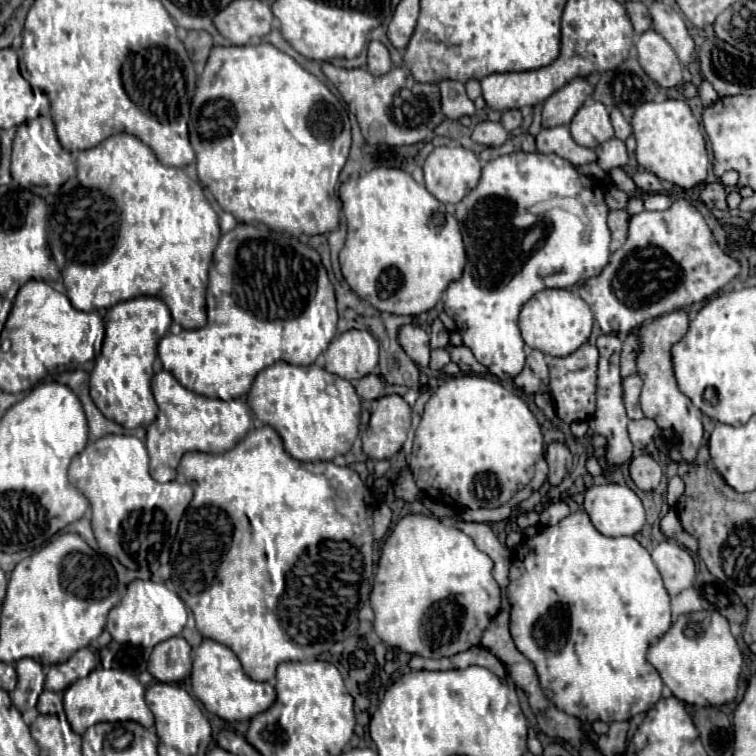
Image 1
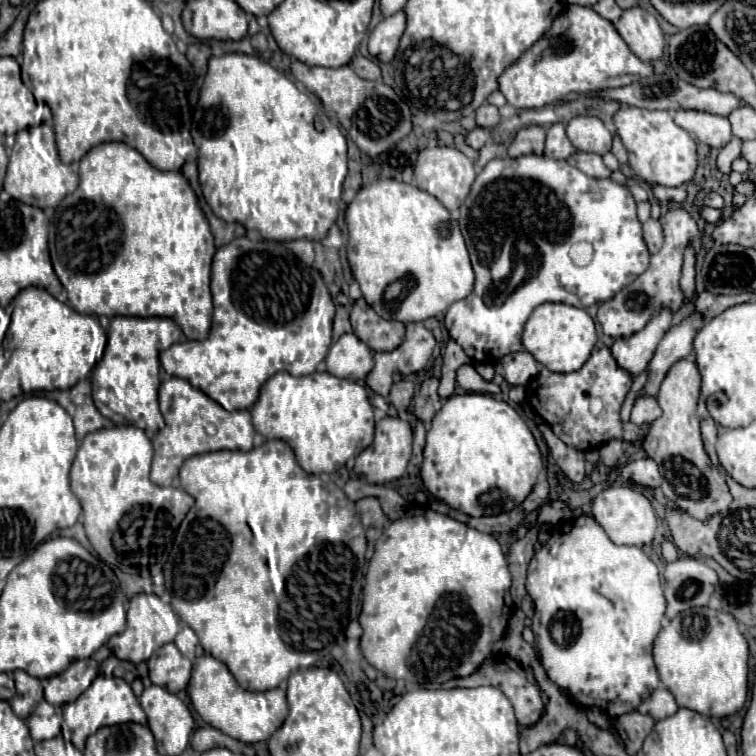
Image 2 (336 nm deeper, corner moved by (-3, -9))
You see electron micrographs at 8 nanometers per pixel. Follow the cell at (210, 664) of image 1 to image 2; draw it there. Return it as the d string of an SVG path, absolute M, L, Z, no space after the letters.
M210 654L198 656L194 660L192 678L188 684L188 696L194 704L194 710L200 714L204 722L212 728L228 734L246 744L256 744L268 740L288 716L286 692L282 688L266 690L266 692L250 692L238 686L234 676L228 672L226 664L212 658Z

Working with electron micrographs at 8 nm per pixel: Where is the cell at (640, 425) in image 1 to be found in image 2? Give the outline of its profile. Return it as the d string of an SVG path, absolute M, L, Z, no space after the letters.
M640 394L640 396L636 396L636 400L634 400L630 422L638 424L638 426L646 426L646 424L652 424L660 414L662 414L662 410L660 410L656 398L654 398L654 396Z

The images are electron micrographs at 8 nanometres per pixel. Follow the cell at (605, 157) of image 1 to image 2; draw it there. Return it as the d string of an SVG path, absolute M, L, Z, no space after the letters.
M576 152L576 154L572 154L572 158L568 158L568 162L570 162L572 166L576 166L578 170L582 170L584 174L592 176L592 178L608 178L608 176L612 174L612 172L604 166L600 154Z

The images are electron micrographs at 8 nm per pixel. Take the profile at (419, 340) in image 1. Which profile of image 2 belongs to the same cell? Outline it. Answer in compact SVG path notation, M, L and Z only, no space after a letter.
M364 298L354 300L354 304L350 308L350 324L354 328L354 334L360 340L364 340L374 352L396 348L404 336L404 324L402 322L380 318L364 302Z

